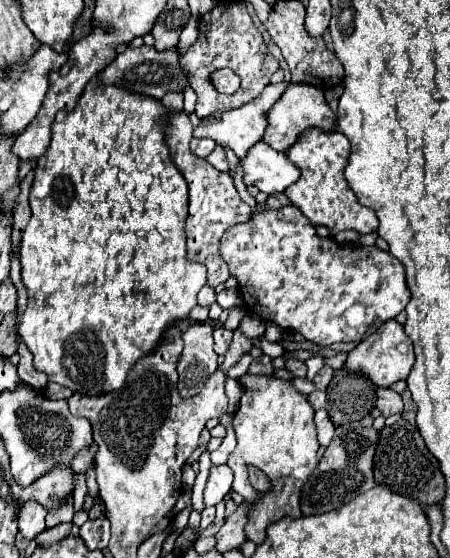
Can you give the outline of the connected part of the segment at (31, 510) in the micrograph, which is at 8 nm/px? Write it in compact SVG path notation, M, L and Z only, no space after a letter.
M35 502L23 504L19 512L19 532L23 534L25 540L29 542L35 540L35 536L47 528L45 516L47 516L47 510L41 504L35 504Z

